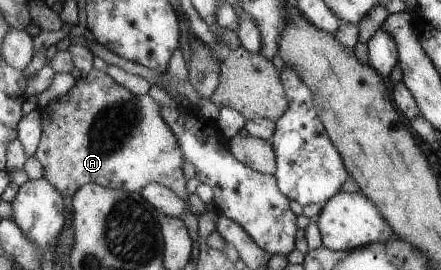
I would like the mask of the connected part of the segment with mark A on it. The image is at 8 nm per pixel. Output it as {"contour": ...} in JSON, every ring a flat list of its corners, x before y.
{"contour":[[92,68,86,79,79,78,76,80,75,84,65,95,60,96,53,101,49,102,45,107,40,108,42,134,40,137,40,142,38,143,37,151,34,156,37,160,41,162,44,169,45,179,52,182,54,186,62,194,75,195,76,191,83,187,85,184,97,184,100,186,105,186,106,188,117,188,119,190,125,190,130,194,140,195,142,189,150,183,158,183,159,185,168,187,171,191,174,191,181,199,187,201,187,189,185,189,185,177,183,177,183,163,185,163,184,153,181,153,180,142,173,133,171,126,164,120,162,113,162,107,159,107,155,100,151,101,151,96,149,94,135,95,131,93,125,87,121,87,109,74,108,72,101,71,97,68]]}

